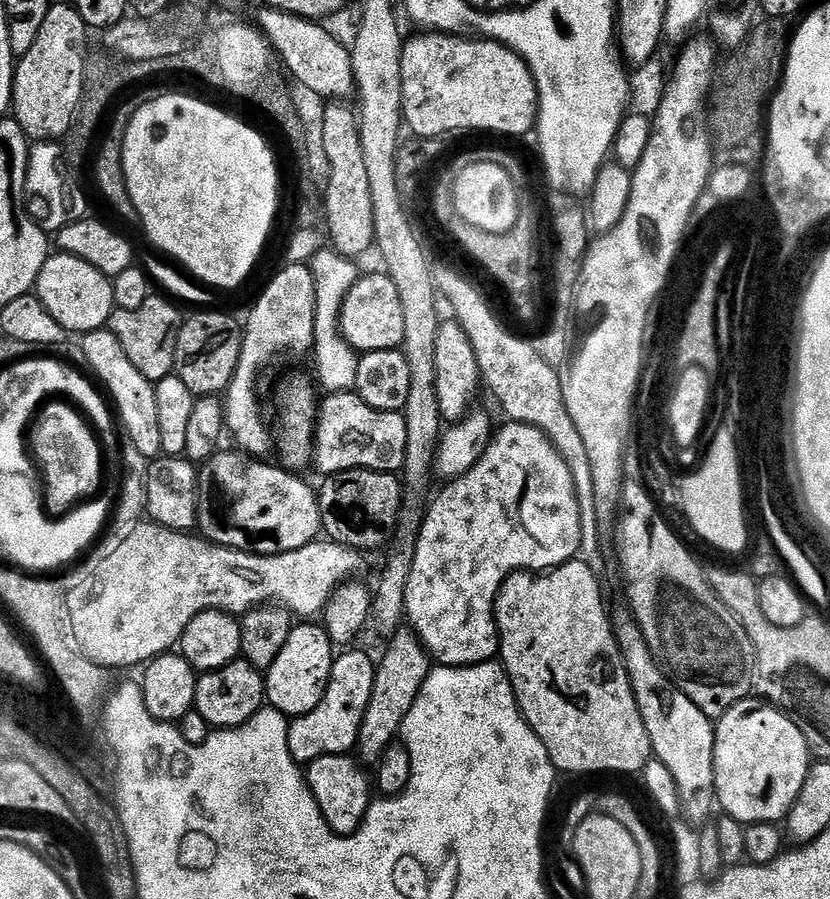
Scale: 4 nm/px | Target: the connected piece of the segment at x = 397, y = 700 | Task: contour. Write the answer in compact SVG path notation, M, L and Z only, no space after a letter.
M401 627L387 641L386 646L388 649L385 650L384 657L376 664L370 702L366 706L366 714L360 727L358 760L364 766L375 765L382 753L388 749L388 745L397 739L430 671L428 650L411 627Z

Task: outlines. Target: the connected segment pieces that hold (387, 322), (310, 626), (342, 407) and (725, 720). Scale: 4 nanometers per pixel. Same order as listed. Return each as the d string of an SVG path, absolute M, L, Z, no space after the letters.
M367 273L356 281L344 299L340 311L340 328L344 340L361 353L377 352L379 349L399 349L403 345L404 312L398 288L387 273Z
M316 622L297 623L286 638L286 646L282 646L282 654L274 658L274 666L266 669L267 703L292 718L314 710L328 689L333 659L334 645L323 627Z
M355 391L334 392L319 401L312 464L320 474L355 468L399 473L404 466L406 448L407 428L403 412L374 410Z
M751 699L734 703L715 725L716 798L744 826L783 821L810 767L810 749L800 727L779 708Z

